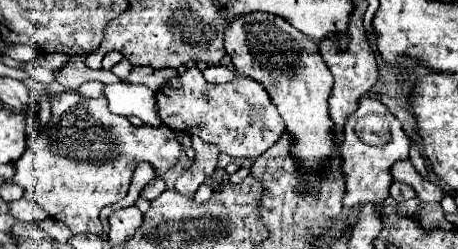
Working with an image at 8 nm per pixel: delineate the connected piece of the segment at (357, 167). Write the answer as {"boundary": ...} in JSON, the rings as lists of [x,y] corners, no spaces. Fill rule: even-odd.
{"boundary":[[[364,97],[358,105],[358,109],[348,117],[346,121],[346,127],[344,127],[344,141],[342,141],[342,169],[346,173],[346,195],[342,199],[342,205],[344,209],[350,209],[354,205],[364,205],[364,203],[382,203],[384,199],[388,199],[388,189],[392,185],[392,177],[390,177],[390,167],[400,161],[400,159],[408,159],[408,149],[410,149],[410,139],[408,135],[404,133],[400,121],[388,113],[386,105],[378,99],[372,99],[372,97]],[[368,113],[376,113],[376,115],[382,115],[382,117],[390,117],[392,125],[390,125],[390,141],[384,143],[384,145],[368,145],[364,143],[356,131],[354,131],[354,125],[360,117],[368,115]]]}

